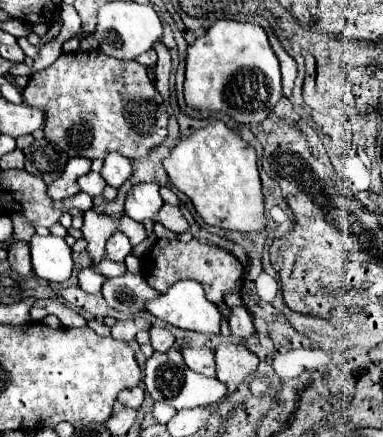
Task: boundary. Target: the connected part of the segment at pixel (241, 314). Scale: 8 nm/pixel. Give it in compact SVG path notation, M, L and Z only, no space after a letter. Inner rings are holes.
M241 304L241 306L235 306L231 308L231 314L229 314L229 326L231 326L231 332L239 338L247 338L255 328L253 328L253 320L251 320L251 314L249 310Z

